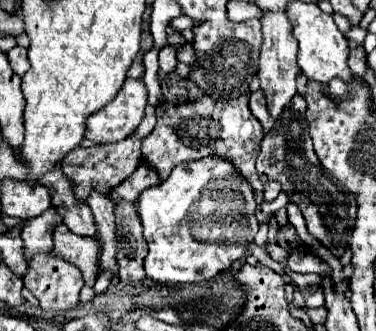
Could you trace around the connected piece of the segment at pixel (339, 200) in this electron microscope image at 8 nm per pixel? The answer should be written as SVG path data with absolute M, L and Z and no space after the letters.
M294 95L292 101L284 107L282 115L278 117L274 129L264 135L260 155L256 159L256 169L260 179L266 181L280 181L286 191L290 191L290 199L300 207L308 231L328 247L334 257L340 257L348 249L348 237L352 235L356 223L356 193L338 185L338 181L320 165L314 149L312 139L308 135L308 121L304 117L306 101L302 95Z

